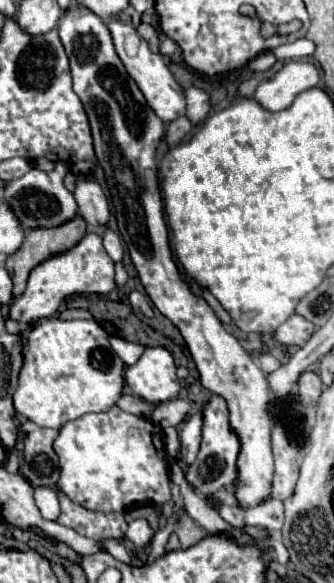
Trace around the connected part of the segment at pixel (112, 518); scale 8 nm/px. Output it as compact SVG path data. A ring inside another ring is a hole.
M57 491L59 495L59 505L61 505L61 515L57 517L57 523L75 529L79 535L91 537L91 539L125 539L127 531L127 521L123 513L99 513L99 511L89 511L77 503L71 503L63 491Z

